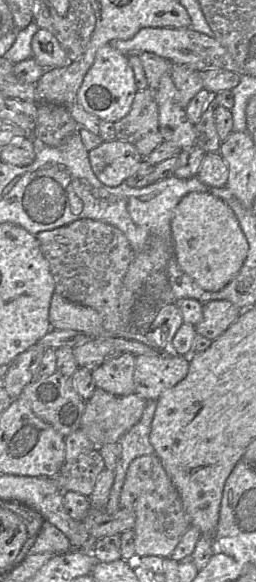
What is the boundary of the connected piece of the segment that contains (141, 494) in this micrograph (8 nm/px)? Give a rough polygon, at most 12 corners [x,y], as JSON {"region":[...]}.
{"region":[[155,454],[130,463],[120,507],[136,558],[170,557],[190,526]]}

